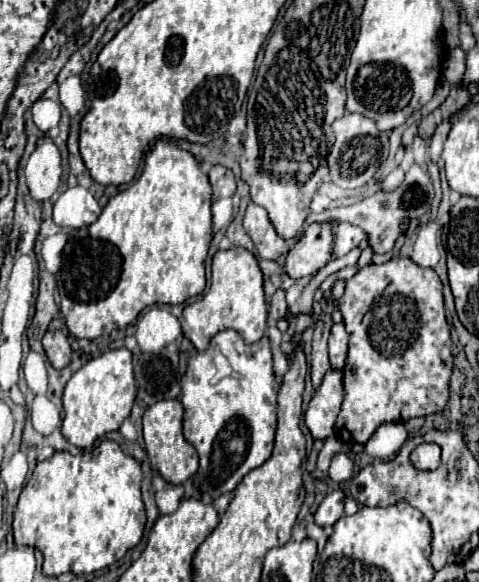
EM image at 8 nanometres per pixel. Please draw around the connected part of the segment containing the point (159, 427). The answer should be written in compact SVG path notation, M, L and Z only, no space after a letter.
M179 399L157 401L155 405L147 407L143 415L143 437L149 465L171 485L183 485L191 475L195 475L199 467L197 451L189 441L185 441L181 421L183 421L183 405Z

